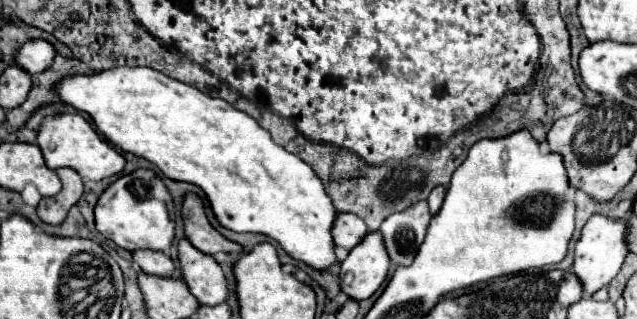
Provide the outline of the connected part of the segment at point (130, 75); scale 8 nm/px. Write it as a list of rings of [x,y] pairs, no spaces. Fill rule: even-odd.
[[[123,65],[97,71],[93,75],[67,75],[53,85],[53,91],[61,103],[87,113],[93,119],[97,131],[111,145],[137,157],[145,157],[147,161],[155,163],[169,179],[199,185],[223,227],[239,233],[257,231],[269,235],[279,241],[291,257],[305,261],[319,271],[333,265],[335,253],[331,225],[337,211],[333,209],[333,203],[323,189],[323,183],[307,163],[289,153],[285,147],[277,145],[271,139],[271,133],[259,127],[251,115],[231,107],[223,99],[201,93],[197,87],[167,77],[153,67]]]

